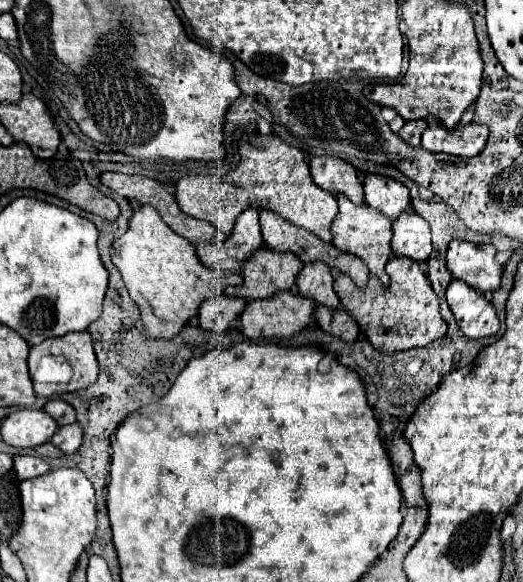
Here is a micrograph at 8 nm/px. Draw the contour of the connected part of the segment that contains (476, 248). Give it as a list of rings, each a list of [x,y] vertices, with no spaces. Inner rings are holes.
[[[451,241],[447,249],[447,269],[455,279],[465,281],[479,293],[495,291],[501,285],[503,265],[495,259],[493,245],[475,245],[469,241]]]

